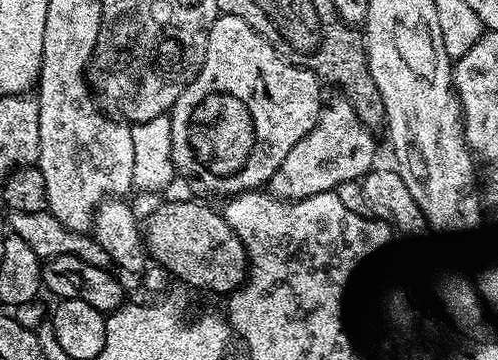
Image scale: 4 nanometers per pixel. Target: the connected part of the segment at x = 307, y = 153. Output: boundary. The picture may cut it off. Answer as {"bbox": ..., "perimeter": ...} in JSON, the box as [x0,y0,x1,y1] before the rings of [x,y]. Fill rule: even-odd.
{"bbox":[267,98,377,199],"perimeter":[[[336,98],[322,106],[311,131],[301,141],[295,141],[295,149],[283,157],[283,165],[270,177],[267,190],[276,199],[306,199],[315,193],[334,190],[343,181],[360,180],[373,170],[373,158],[377,155],[374,132],[357,116],[348,99]]]}

